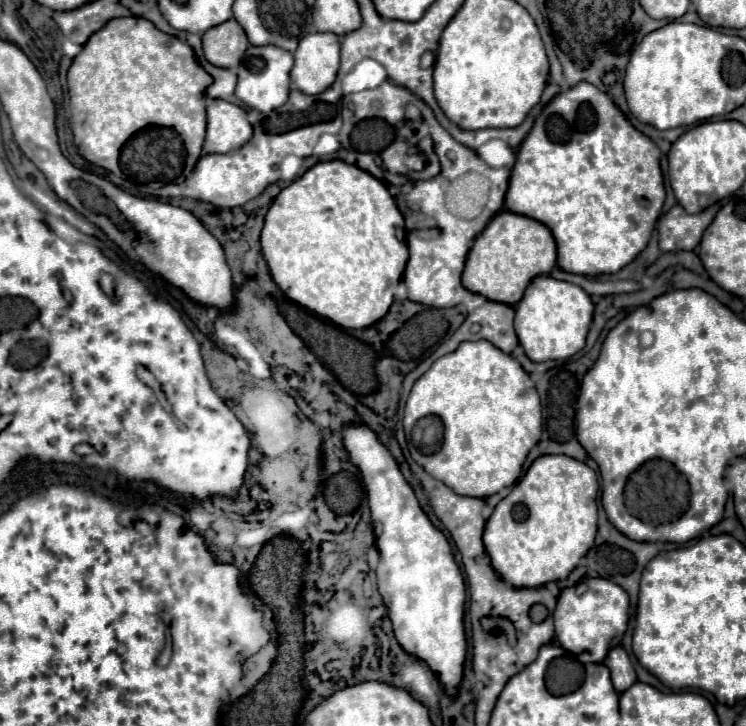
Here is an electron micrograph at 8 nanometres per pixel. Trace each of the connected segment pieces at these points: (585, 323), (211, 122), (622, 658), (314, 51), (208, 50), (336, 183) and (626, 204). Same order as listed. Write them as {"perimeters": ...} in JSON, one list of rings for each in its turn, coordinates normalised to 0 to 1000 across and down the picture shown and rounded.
{"perimeters":[[[[718,380],[708,391],[702,410],[692,419],[689,452],[697,477],[713,499],[751,496],[769,490],[783,479],[786,460],[794,444],[794,430],[796,416],[777,394],[745,386],[740,380]]],[[[276,135],[279,174],[273,212],[303,212],[327,201],[338,187],[330,154],[308,140]]],[[[834,890],[820,893],[815,898],[815,906],[810,906],[810,915],[815,917],[815,923],[820,928],[826,953],[836,953],[836,950],[842,950],[842,945],[847,945],[853,939],[853,926],[850,926],[847,912]]],[[[418,44],[408,50],[394,72],[389,107],[408,129],[429,129],[445,118],[456,91],[456,52],[450,47]]],[[[308,25],[273,44],[273,77],[279,85],[295,94],[316,94],[335,63],[324,36]]],[[[442,220],[442,223],[426,223],[424,229],[418,229],[408,242],[402,242],[399,248],[394,248],[389,256],[383,256],[365,278],[362,289],[357,295],[357,306],[351,314],[351,347],[354,355],[359,361],[362,377],[367,383],[367,388],[375,394],[375,399],[394,416],[399,416],[402,421],[432,433],[434,438],[461,449],[461,452],[493,452],[501,444],[507,444],[512,435],[521,428],[523,419],[528,415],[529,399],[546,399],[546,394],[540,388],[540,376],[547,361],[547,339],[544,339],[544,317],[542,317],[542,300],[528,278],[528,273],[523,270],[520,259],[501,245],[496,237],[475,229],[475,226],[464,226],[458,220]]],[[[777,113],[767,121],[761,121],[759,127],[751,127],[740,135],[740,140],[735,146],[729,146],[729,152],[724,154],[724,160],[716,165],[713,179],[708,182],[708,187],[702,190],[702,196],[697,198],[697,207],[692,212],[692,226],[686,231],[686,242],[684,242],[684,256],[678,264],[678,287],[684,292],[716,300],[721,306],[727,306],[729,311],[737,314],[745,336],[748,336],[748,366],[759,375],[769,375],[769,377],[786,377],[786,380],[802,380],[802,377],[820,377],[828,375],[831,369],[836,369],[839,364],[845,364],[869,336],[871,322],[877,317],[877,309],[887,292],[890,284],[890,245],[887,245],[887,231],[885,231],[885,204],[879,201],[879,196],[874,190],[869,190],[866,185],[861,185],[858,179],[853,179],[845,165],[831,154],[831,149],[820,140],[820,135],[804,124],[799,124],[799,118],[794,118],[791,113]]]]}

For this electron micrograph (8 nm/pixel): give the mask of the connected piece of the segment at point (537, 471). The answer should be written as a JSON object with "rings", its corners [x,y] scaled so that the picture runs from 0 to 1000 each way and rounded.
{"rings":[[[729,625],[713,636],[702,658],[689,667],[686,678],[668,691],[660,711],[651,719],[649,752],[657,763],[660,782],[676,796],[676,802],[692,810],[721,810],[740,799],[756,799],[777,774],[777,769],[796,752],[799,716],[802,716],[802,658],[799,650],[764,628]]]}

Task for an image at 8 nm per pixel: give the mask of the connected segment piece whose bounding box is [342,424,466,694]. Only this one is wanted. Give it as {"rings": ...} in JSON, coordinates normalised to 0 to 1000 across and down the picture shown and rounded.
{"rings":[[[464,584],[458,590],[458,609],[472,639],[485,650],[499,719],[512,725],[504,741],[504,755],[509,760],[504,791],[507,813],[520,837],[528,873],[536,890],[547,901],[574,912],[598,945],[598,953],[609,956],[619,934],[619,915],[625,904],[619,857],[625,810],[603,747],[568,708],[528,628],[504,603],[499,590],[491,584]]]}

